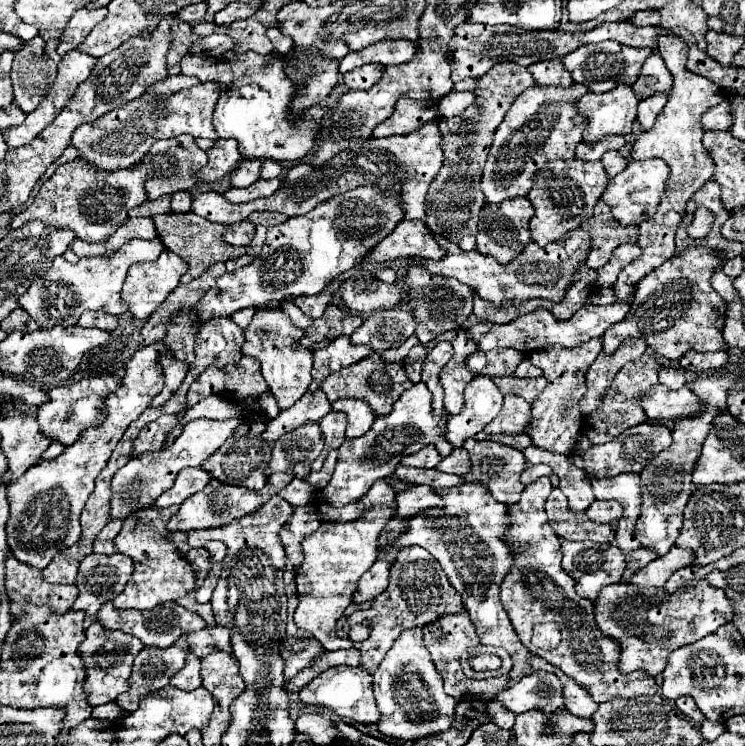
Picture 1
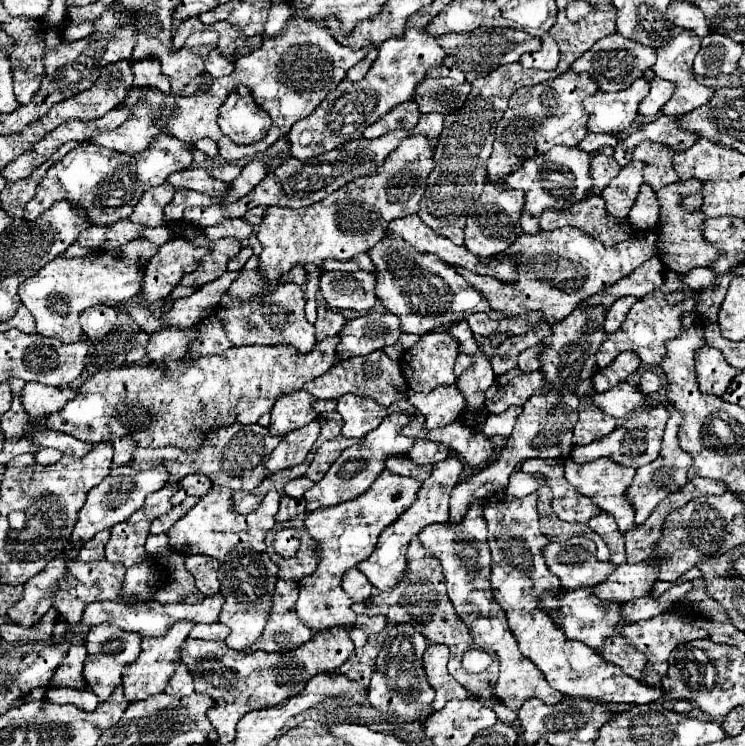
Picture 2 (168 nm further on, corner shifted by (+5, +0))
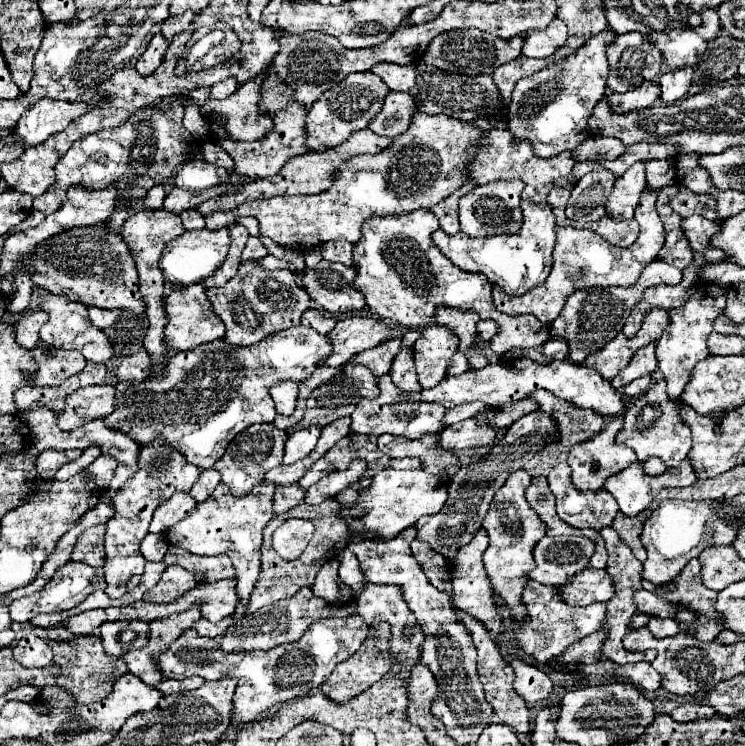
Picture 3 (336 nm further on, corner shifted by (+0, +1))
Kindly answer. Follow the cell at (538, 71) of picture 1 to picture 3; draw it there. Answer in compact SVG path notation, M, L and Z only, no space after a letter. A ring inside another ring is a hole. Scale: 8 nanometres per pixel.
M554 18L554 22L550 22L548 30L544 30L544 32L532 30L524 36L522 54L528 58L550 58L566 44L566 40L568 40L566 24L558 18Z

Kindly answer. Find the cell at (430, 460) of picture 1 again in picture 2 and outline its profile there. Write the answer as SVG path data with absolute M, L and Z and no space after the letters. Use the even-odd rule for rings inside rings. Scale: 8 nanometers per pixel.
M421 439L421 441L415 441L415 445L411 447L409 451L409 457L423 465L423 463L437 463L437 461L443 461L449 457L449 447L441 445L441 443L435 443L435 441L427 441L427 439Z

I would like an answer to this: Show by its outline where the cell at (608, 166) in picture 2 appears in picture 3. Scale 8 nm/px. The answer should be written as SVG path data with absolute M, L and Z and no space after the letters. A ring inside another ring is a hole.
M606 168L588 172L572 188L572 196L566 204L566 216L582 224L602 218L606 214L604 204L612 192L614 182L616 176L612 172L606 172Z

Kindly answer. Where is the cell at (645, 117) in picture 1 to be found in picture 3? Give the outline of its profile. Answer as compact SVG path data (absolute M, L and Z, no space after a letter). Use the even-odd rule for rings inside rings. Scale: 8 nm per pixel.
M684 68L684 70L670 70L666 74L662 74L658 78L658 84L662 88L660 100L664 104L674 104L678 102L682 96L688 94L690 86L692 86L692 68Z

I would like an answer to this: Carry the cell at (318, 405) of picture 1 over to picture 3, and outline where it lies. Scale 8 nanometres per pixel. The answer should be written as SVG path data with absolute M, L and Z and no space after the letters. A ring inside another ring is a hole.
M284 380L270 388L270 396L276 402L276 412L282 416L292 416L298 402L298 382Z

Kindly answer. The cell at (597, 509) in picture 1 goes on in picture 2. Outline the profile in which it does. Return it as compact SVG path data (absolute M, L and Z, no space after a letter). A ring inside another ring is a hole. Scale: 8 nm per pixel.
M599 513L597 517L593 517L593 521L587 523L611 549L611 563L613 565L621 565L625 563L625 539L623 533L617 529L617 523L613 521L613 517L609 517L609 513Z

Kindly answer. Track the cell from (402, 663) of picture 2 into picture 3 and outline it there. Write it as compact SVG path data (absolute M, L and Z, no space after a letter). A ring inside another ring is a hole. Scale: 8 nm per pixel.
M366 584L364 592L358 596L356 600L357 613L362 616L364 622L370 625L374 620L384 620L390 622L390 658L392 664L404 664L406 670L414 668L414 664L420 662L422 656L422 626L418 624L418 620L414 620L414 612L410 612L402 590L396 586L378 586L378 584Z

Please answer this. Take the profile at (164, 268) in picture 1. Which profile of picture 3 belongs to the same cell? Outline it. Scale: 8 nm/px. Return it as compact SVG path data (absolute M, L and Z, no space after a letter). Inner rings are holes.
M208 228L186 230L182 236L172 240L162 252L160 270L164 274L164 280L170 284L180 284L180 286L202 282L204 278L214 274L214 270L218 270L218 266L224 262L226 254L228 254L228 246L230 246L230 236L228 236L226 228L222 228L218 232L212 232Z

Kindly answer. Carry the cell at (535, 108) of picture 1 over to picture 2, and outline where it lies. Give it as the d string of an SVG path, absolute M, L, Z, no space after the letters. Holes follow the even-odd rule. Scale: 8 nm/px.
M571 69L539 85L517 89L503 119L497 125L493 153L487 163L489 181L493 185L499 185L499 179L507 177L507 173L511 173L511 169L515 169L521 161L547 153L555 145L573 147L581 139L585 139L589 113L583 107L583 99L587 95L595 95L597 89L599 87L589 73L575 73Z

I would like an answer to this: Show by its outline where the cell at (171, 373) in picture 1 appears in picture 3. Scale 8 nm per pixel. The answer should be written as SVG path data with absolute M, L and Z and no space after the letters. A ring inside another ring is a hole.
M192 284L184 286L180 290L172 290L166 300L164 300L164 310L166 310L166 328L164 328L164 342L172 350L190 350L200 346L202 342L212 342L212 340L222 340L224 338L224 324L216 312L210 308L210 300L206 300L206 292L202 284Z

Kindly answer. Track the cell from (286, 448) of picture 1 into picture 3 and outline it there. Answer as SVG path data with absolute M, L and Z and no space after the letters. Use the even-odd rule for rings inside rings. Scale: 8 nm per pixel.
M308 426L304 430L294 432L288 440L286 440L286 448L284 448L284 458L282 464L294 464L298 460L302 460L304 456L308 456L320 436L320 428L318 426Z

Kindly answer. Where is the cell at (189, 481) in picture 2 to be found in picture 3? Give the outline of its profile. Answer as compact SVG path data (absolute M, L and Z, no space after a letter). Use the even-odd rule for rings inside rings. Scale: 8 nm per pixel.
M204 470L198 478L198 482L192 486L190 490L190 496L196 500L196 502L202 502L206 498L212 496L212 492L216 490L216 486L220 484L220 474L216 470Z

